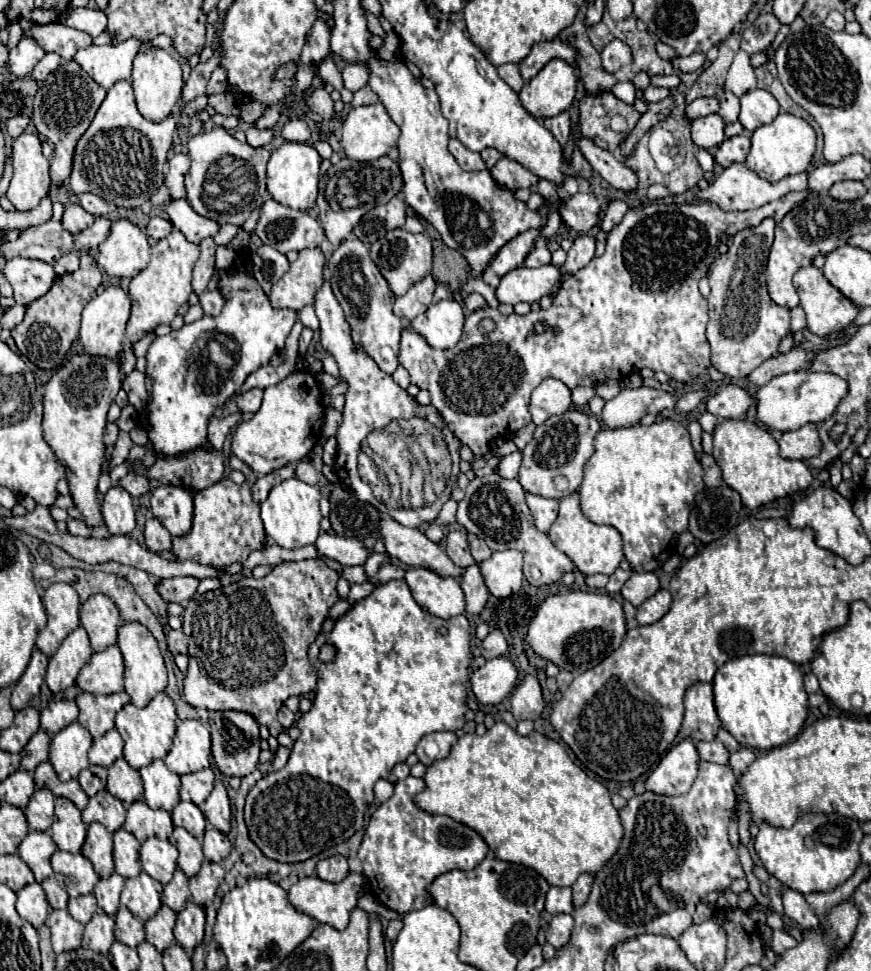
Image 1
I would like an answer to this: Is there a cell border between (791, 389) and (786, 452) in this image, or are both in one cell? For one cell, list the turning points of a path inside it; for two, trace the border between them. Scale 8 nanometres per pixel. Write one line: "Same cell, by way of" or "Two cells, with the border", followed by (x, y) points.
Two cells, with the border (783, 434), (786, 431), (800, 429), (800, 427), (804, 427), (804, 425), (807, 425), (808, 423), (817, 424)

